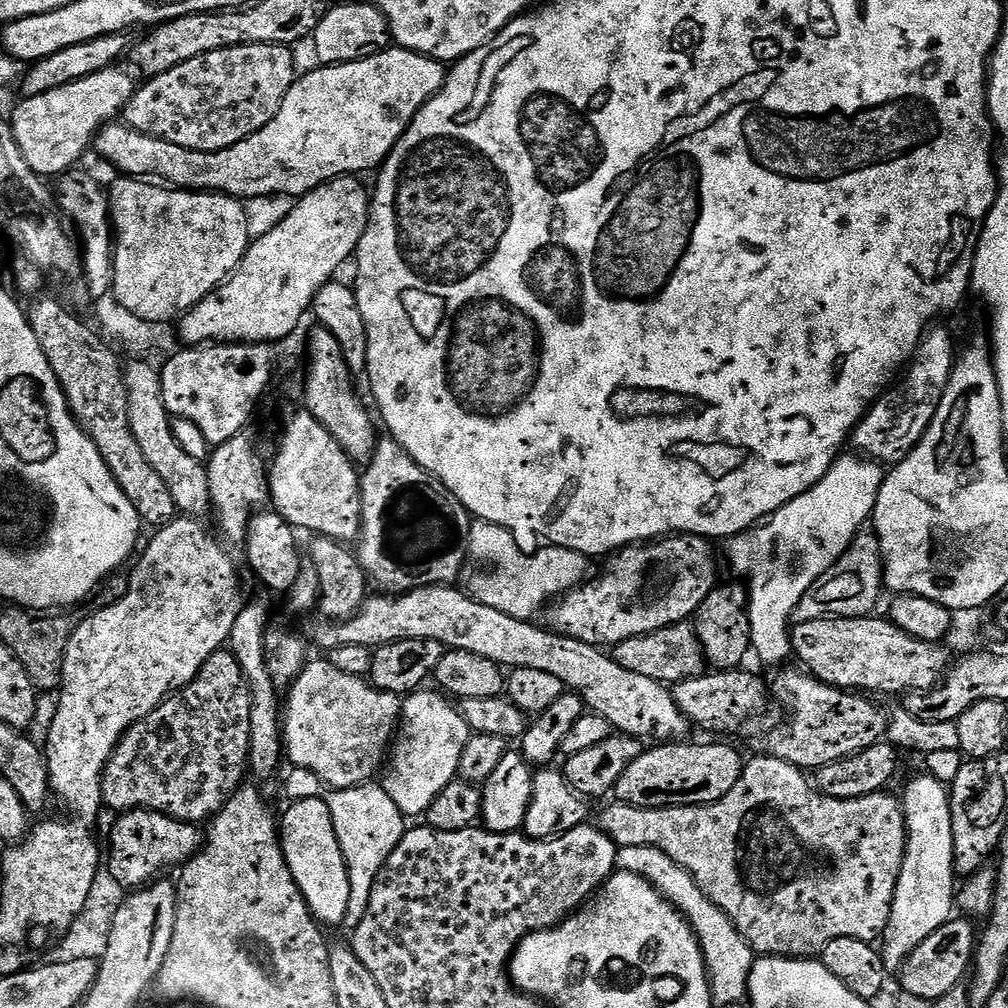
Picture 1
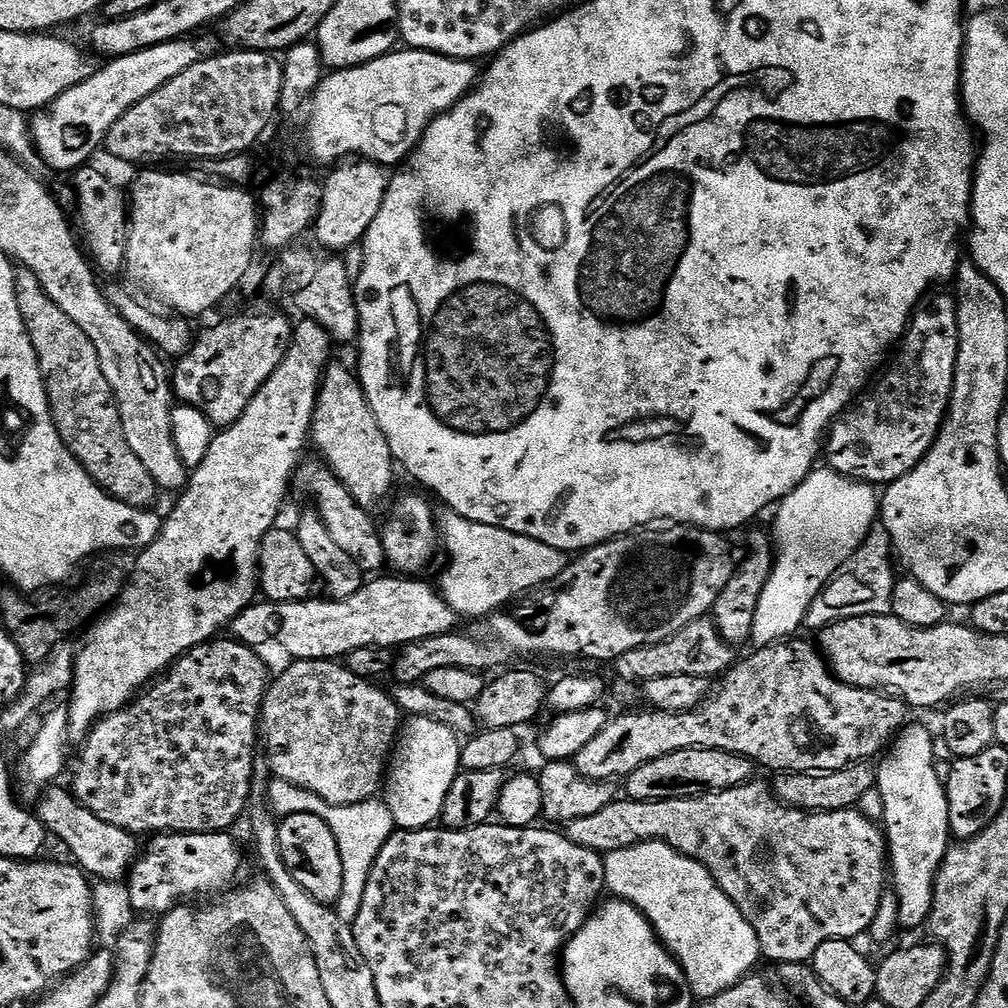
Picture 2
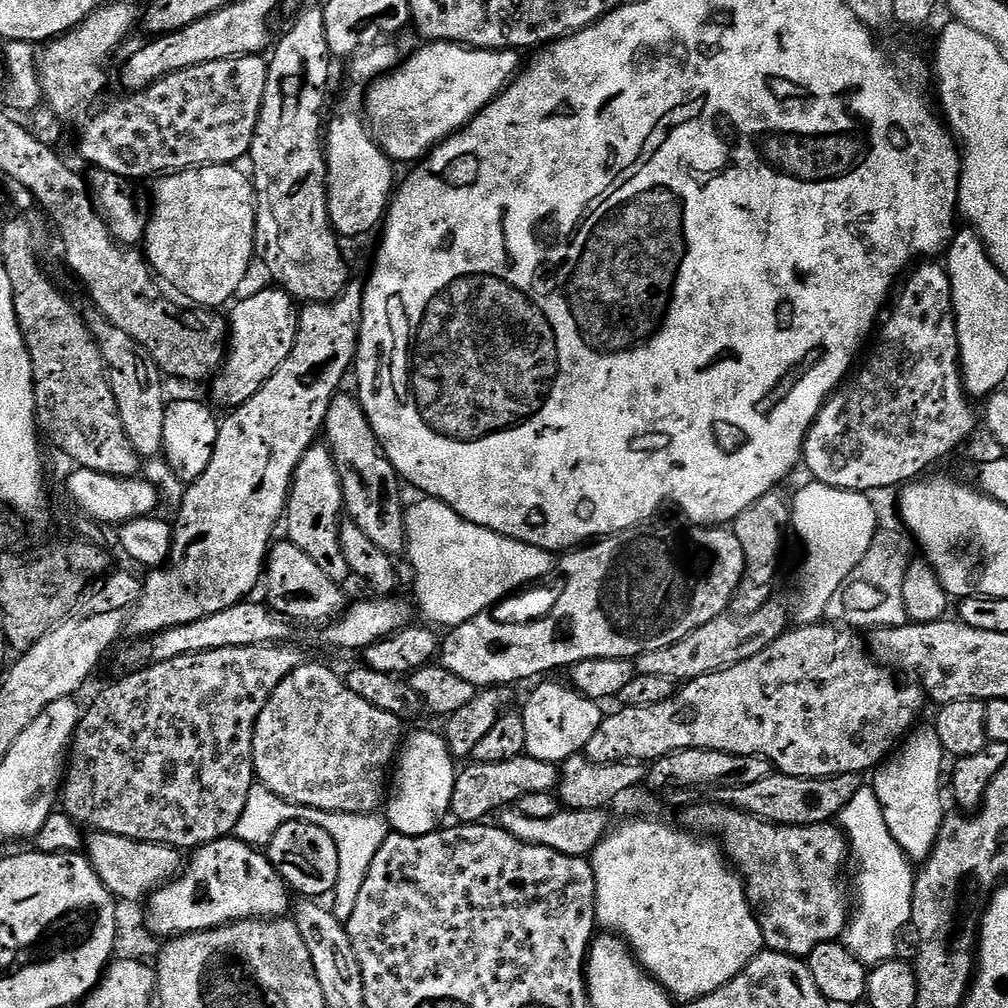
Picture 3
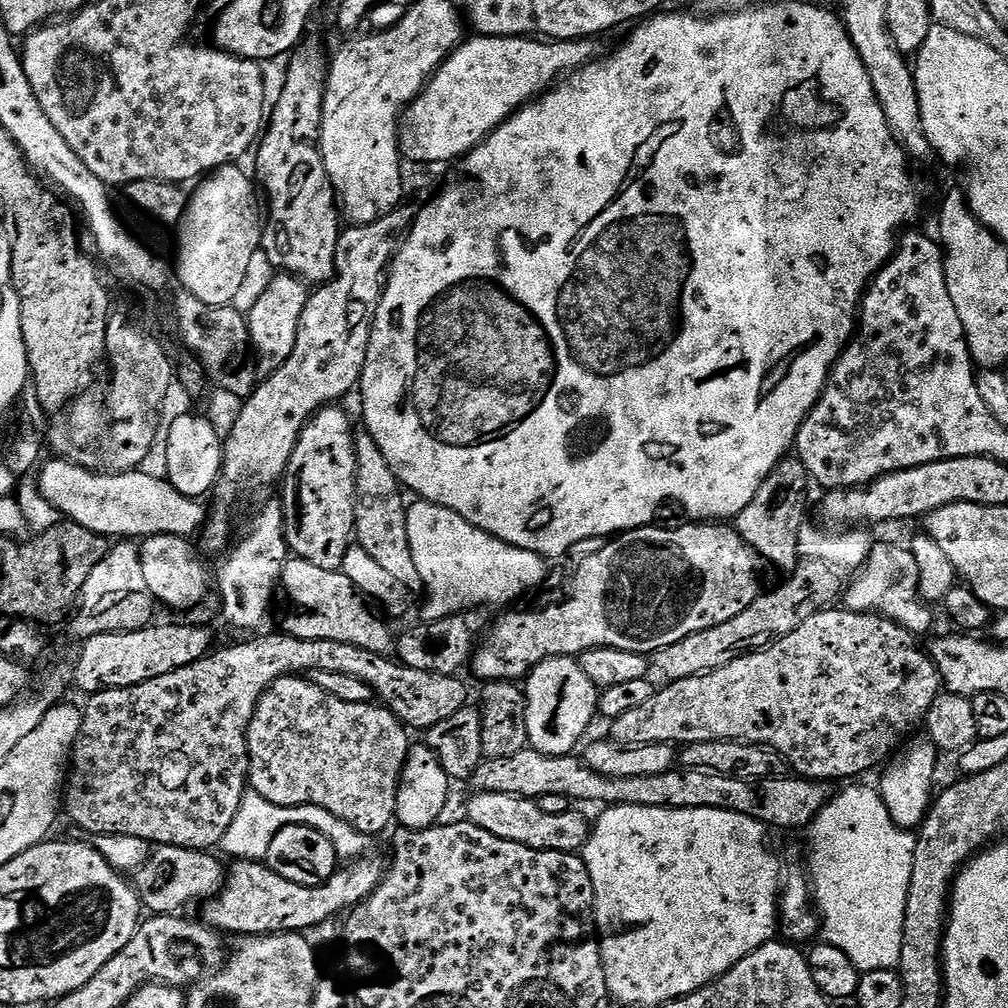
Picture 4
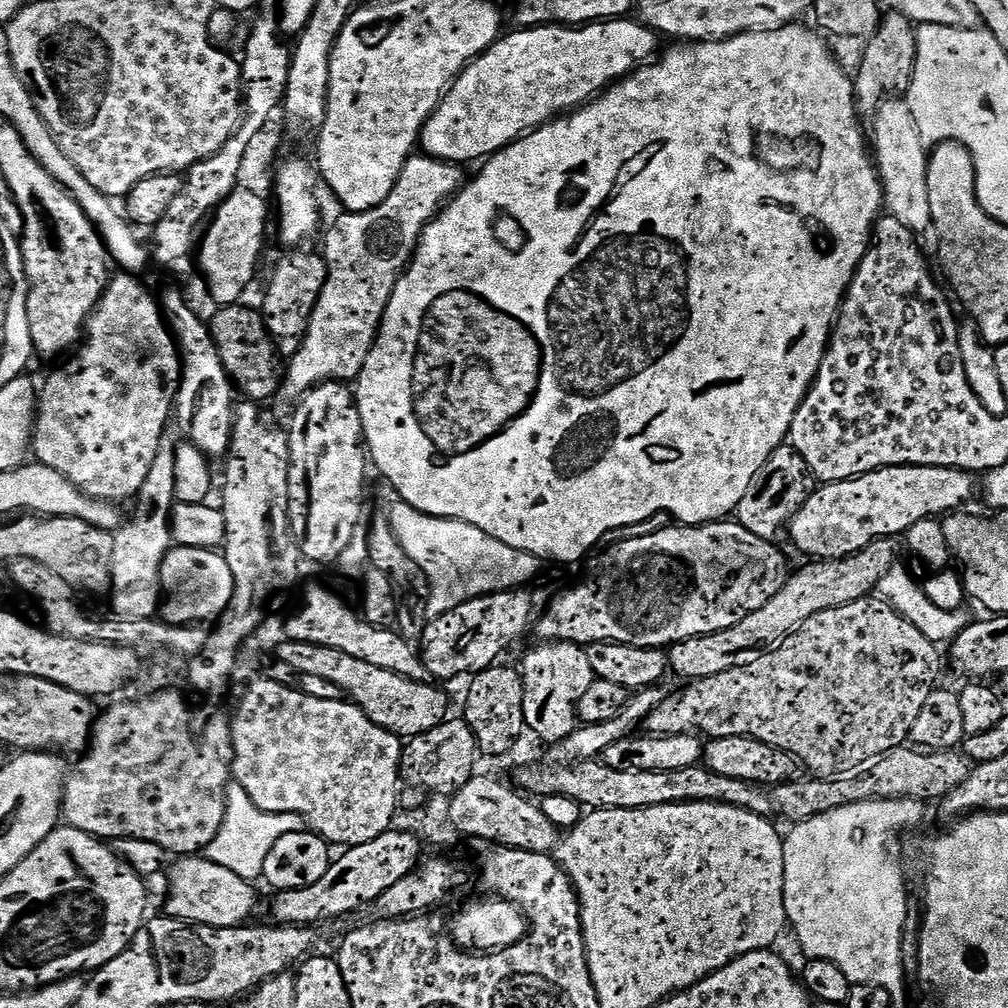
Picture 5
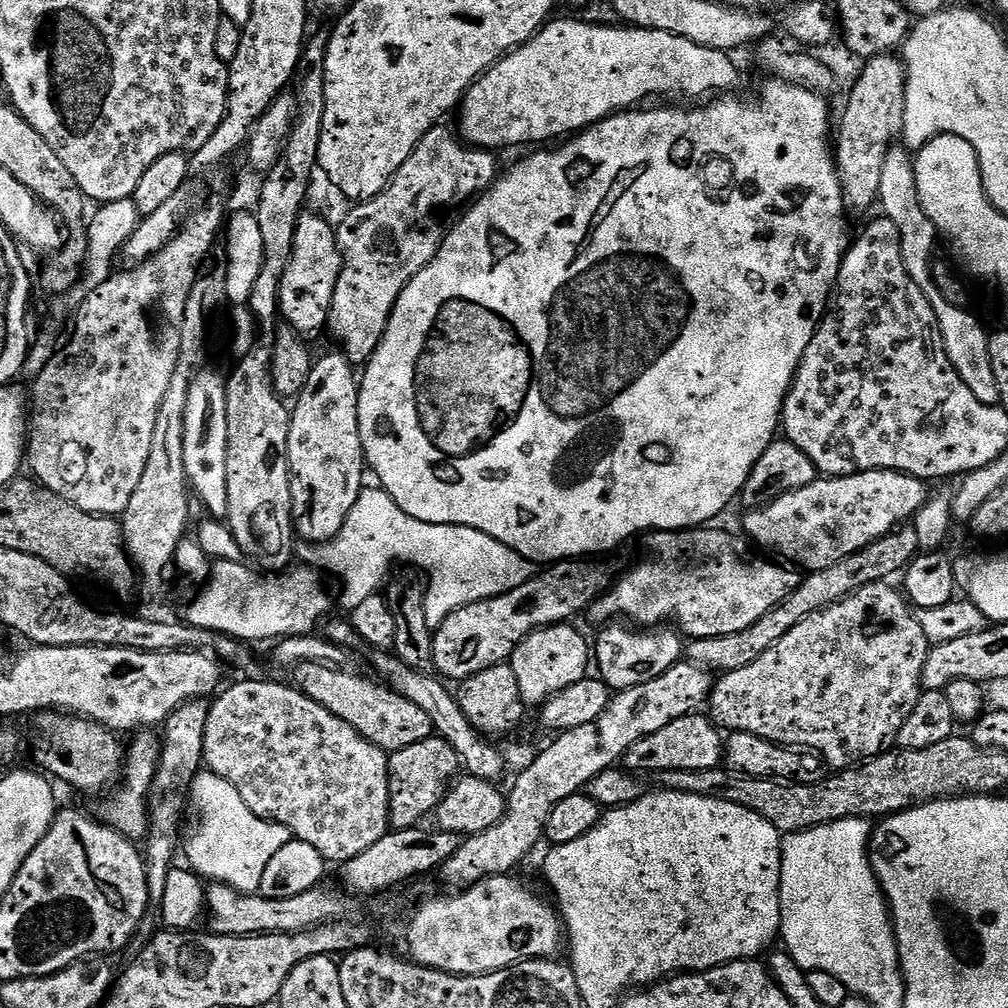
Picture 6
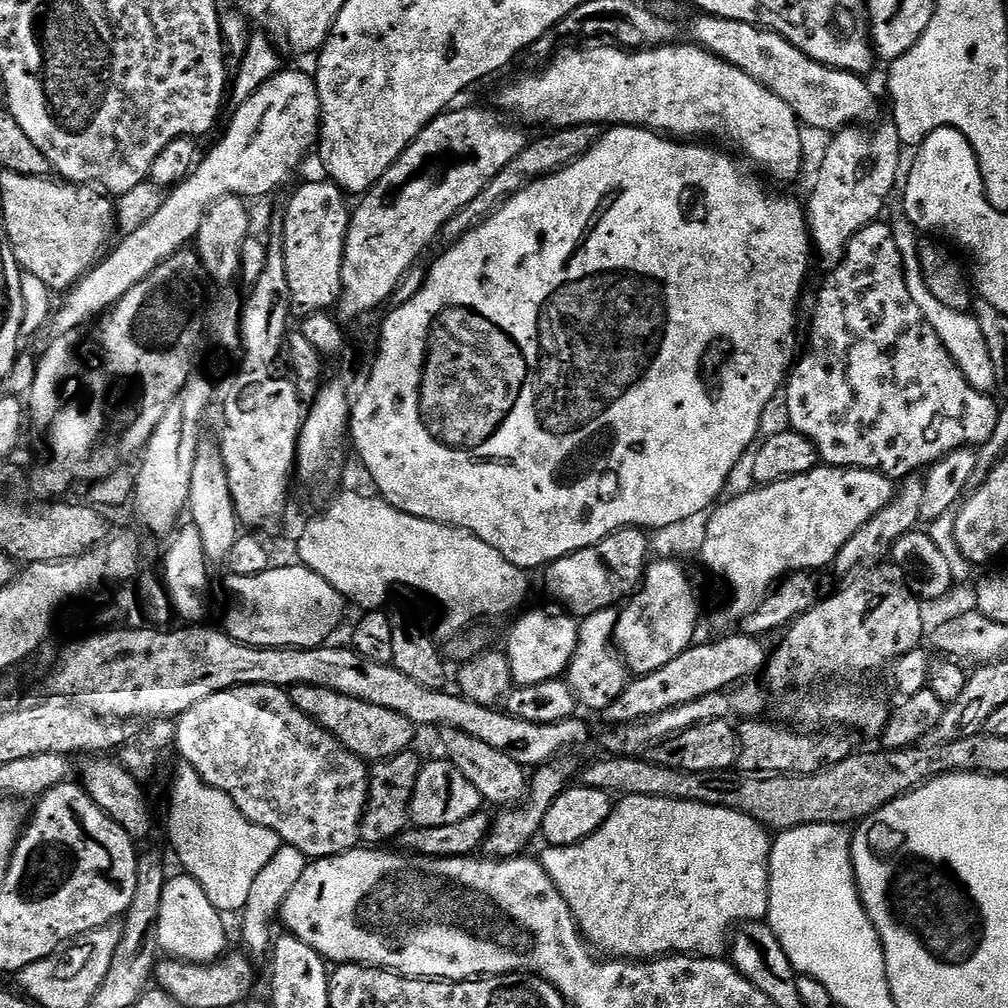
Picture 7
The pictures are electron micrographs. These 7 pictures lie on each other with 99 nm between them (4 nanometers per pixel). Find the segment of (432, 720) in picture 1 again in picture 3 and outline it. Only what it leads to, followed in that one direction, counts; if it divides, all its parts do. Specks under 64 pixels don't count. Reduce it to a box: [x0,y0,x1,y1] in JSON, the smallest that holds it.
[386,731,457,836]

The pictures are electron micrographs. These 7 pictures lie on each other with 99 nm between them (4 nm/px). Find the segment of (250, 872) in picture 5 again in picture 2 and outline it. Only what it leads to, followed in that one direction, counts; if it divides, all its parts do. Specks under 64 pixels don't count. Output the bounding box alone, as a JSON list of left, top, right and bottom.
[268,778,397,925]

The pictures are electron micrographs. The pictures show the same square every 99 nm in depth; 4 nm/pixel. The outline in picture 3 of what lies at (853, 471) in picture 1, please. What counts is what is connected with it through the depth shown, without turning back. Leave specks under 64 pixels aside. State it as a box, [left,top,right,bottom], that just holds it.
[791,482,878,625]

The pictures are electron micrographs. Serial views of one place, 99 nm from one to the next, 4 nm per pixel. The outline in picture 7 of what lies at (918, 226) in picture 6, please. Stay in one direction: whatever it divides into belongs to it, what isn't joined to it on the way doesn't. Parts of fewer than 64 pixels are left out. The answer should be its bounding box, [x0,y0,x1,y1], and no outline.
[890,218,995,394]

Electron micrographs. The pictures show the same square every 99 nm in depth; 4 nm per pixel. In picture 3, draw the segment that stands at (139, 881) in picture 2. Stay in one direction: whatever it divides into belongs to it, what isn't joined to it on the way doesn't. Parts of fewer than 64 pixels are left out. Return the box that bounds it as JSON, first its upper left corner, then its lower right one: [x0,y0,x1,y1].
[144,838,294,938]

